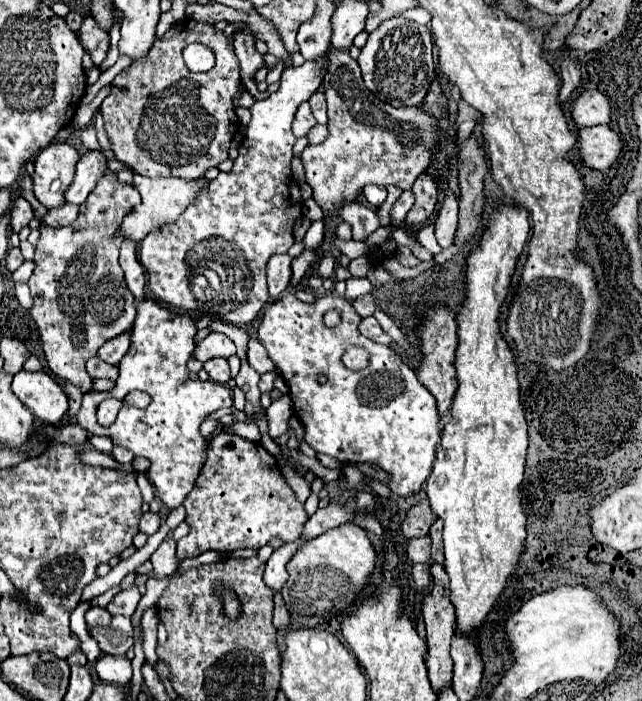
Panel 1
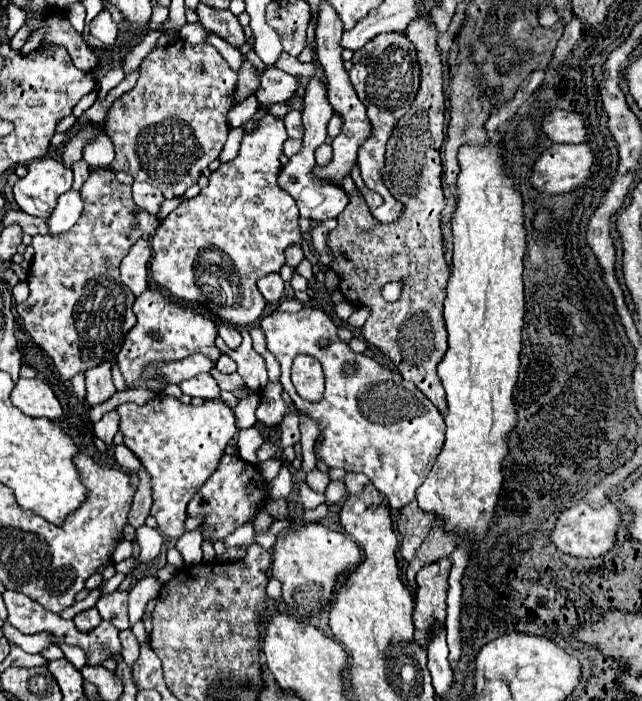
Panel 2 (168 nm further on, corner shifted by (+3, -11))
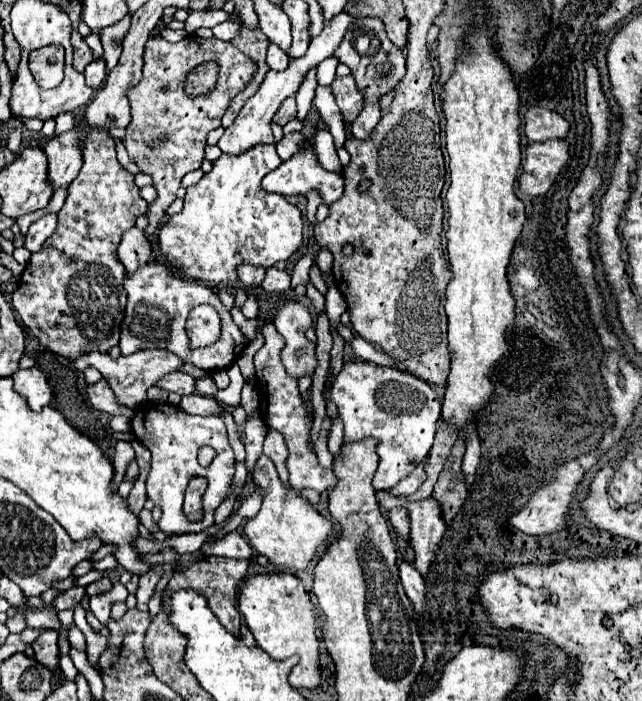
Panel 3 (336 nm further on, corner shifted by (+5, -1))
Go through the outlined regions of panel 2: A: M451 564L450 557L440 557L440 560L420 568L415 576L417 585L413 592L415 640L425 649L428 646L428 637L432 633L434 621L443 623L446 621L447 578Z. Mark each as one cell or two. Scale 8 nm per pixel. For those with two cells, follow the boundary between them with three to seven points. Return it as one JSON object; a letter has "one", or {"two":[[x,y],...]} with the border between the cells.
{"A":"one"}

